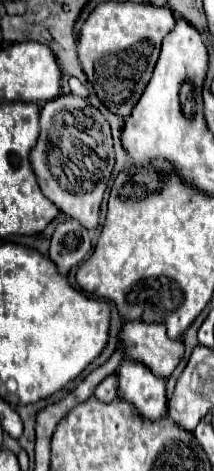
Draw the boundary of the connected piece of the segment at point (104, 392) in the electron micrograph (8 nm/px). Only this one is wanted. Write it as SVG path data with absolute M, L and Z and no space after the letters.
M116 374L104 378L104 380L96 386L96 390L94 390L94 398L100 400L100 402L106 402L106 404L112 402L112 400L116 398Z

